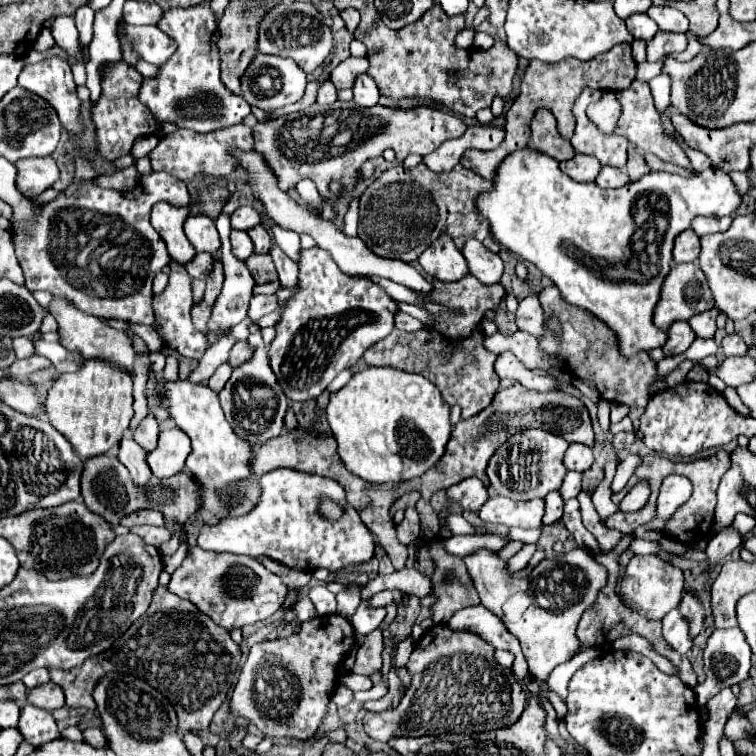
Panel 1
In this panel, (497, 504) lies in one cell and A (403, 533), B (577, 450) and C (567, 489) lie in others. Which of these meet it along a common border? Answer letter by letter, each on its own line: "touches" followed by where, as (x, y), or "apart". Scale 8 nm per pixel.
A: apart
B: apart
C: apart

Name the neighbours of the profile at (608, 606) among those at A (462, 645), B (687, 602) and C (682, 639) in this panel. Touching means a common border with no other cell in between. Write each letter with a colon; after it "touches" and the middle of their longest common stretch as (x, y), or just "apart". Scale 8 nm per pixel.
A: apart
B: apart
C: touches (667, 642)

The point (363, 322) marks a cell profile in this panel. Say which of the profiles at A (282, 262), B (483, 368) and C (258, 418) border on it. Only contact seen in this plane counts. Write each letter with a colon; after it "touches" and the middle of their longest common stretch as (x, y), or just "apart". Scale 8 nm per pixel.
A: touches (298, 274)
B: touches (377, 341)
C: touches (276, 377)

